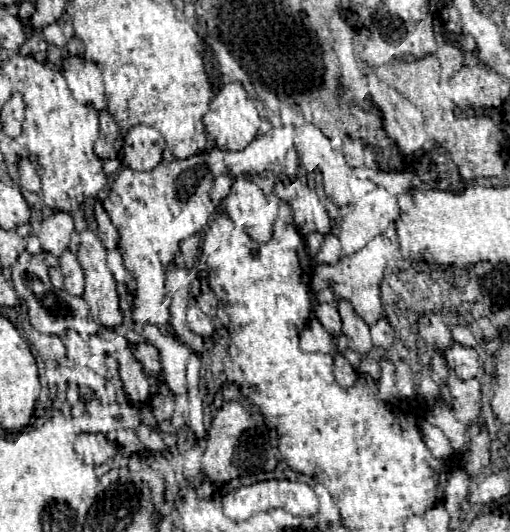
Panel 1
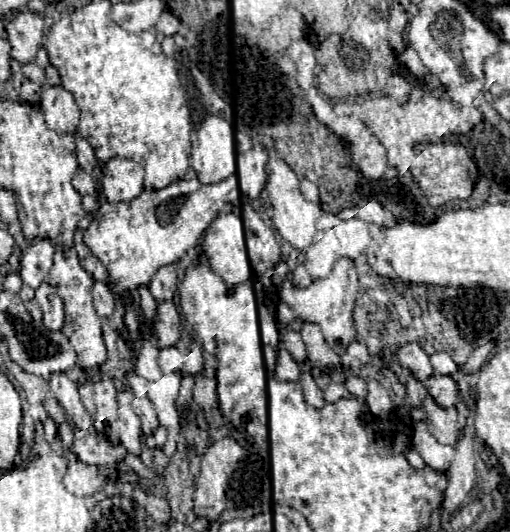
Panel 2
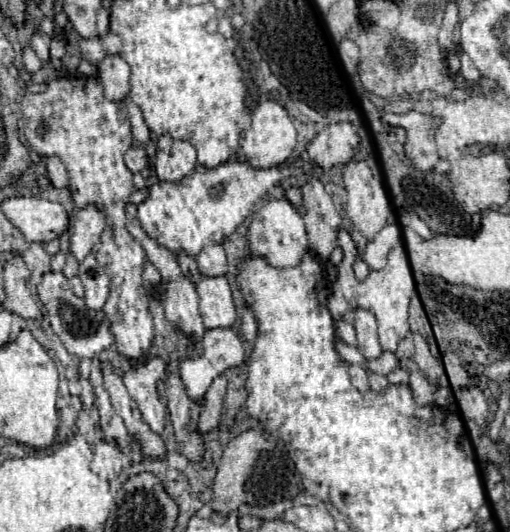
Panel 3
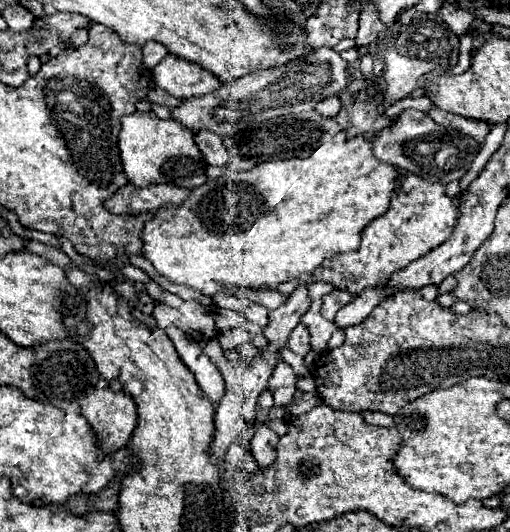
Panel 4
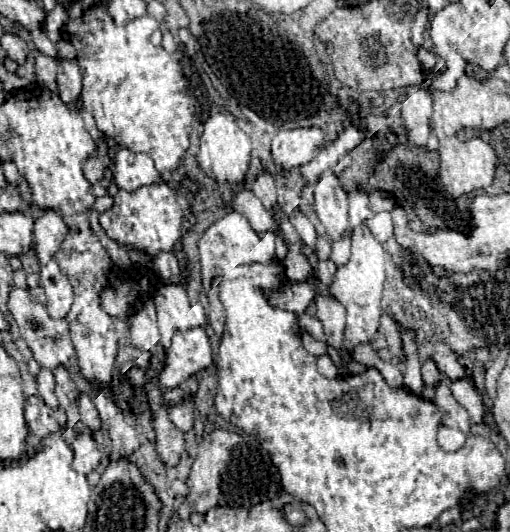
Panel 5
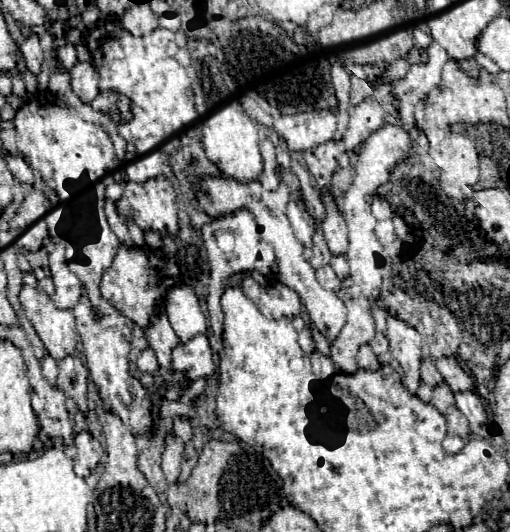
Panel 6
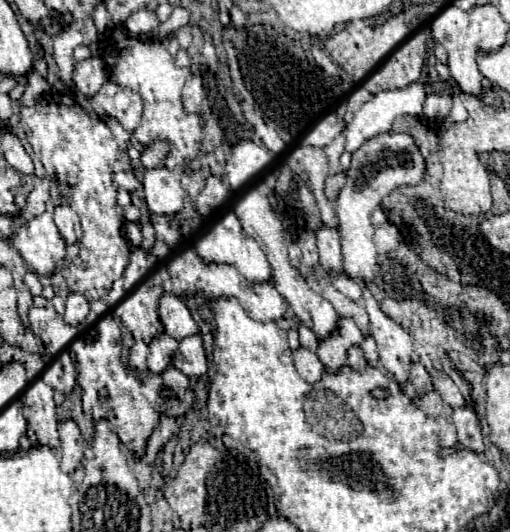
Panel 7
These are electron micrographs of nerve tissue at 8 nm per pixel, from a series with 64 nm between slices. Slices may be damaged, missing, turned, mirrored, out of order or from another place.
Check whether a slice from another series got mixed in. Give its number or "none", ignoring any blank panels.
4

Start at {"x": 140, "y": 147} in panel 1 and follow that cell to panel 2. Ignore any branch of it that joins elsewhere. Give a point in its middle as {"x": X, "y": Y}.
{"x": 123, "y": 178}

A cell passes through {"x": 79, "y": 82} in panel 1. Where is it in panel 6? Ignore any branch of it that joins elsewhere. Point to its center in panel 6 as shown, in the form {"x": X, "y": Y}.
{"x": 85, "y": 80}

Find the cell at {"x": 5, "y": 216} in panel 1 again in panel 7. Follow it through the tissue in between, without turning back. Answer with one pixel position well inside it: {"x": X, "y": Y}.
{"x": 39, "y": 241}

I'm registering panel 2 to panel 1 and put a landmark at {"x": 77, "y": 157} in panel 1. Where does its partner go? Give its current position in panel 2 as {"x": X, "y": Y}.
{"x": 55, "y": 192}

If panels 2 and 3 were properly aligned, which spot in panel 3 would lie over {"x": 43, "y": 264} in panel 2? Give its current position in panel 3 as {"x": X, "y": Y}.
{"x": 91, "y": 241}

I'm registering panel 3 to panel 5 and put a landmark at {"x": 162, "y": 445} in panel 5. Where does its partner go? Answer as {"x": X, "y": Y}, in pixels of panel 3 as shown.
{"x": 187, "y": 448}

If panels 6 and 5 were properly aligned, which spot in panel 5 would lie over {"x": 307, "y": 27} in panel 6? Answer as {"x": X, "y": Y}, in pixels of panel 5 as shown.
{"x": 299, "y": 20}

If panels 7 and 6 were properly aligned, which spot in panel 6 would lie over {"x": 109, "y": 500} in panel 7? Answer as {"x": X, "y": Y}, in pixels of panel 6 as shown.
{"x": 124, "y": 501}

